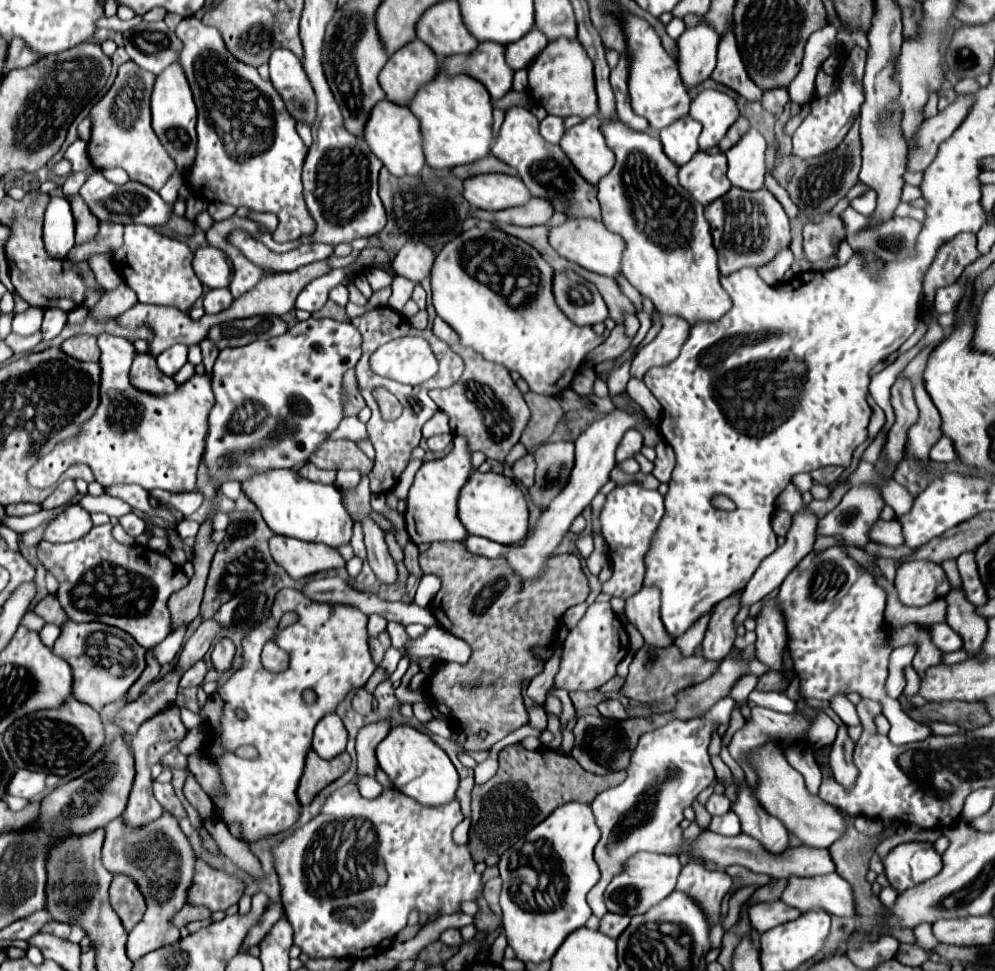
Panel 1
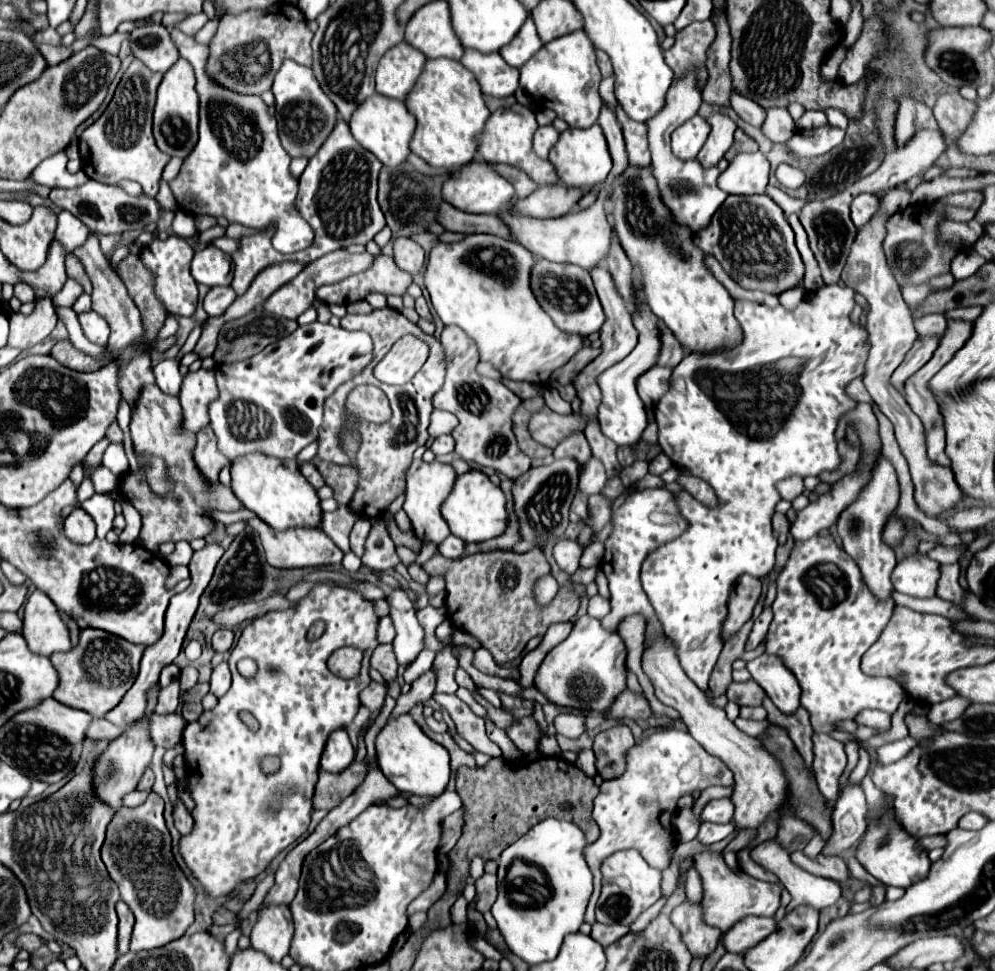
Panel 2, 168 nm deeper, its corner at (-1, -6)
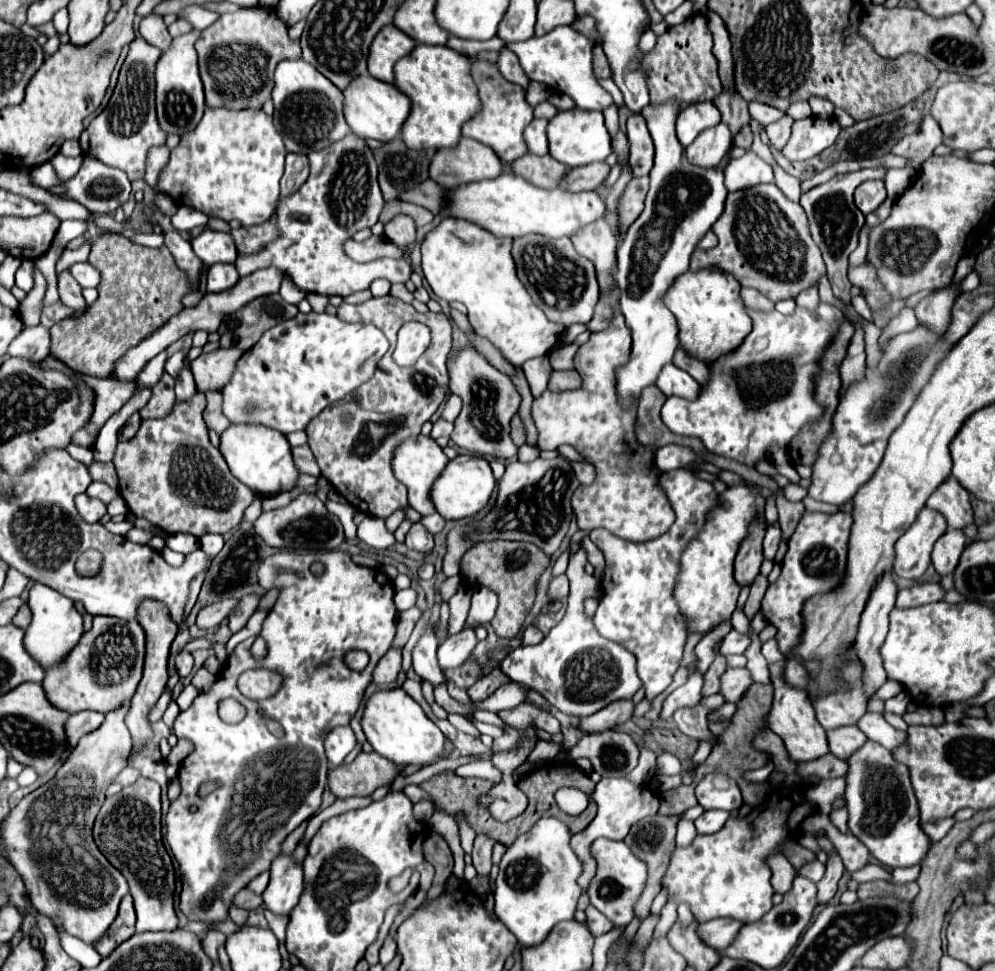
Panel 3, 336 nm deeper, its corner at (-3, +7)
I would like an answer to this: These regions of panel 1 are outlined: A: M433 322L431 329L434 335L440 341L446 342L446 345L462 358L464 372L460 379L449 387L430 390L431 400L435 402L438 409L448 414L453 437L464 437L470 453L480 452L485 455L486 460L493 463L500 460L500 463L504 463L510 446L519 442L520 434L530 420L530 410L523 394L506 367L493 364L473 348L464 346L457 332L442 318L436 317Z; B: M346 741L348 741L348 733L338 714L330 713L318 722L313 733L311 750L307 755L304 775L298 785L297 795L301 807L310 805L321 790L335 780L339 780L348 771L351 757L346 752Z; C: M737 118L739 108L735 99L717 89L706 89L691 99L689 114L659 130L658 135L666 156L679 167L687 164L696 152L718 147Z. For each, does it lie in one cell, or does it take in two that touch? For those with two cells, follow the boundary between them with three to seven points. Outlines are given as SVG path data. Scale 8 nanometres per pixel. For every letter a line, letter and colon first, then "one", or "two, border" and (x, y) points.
A: one
B: two, border (311, 749), (324, 759), (330, 759), (345, 751)
C: two, border (689, 112), (702, 127), (697, 142), (699, 150)

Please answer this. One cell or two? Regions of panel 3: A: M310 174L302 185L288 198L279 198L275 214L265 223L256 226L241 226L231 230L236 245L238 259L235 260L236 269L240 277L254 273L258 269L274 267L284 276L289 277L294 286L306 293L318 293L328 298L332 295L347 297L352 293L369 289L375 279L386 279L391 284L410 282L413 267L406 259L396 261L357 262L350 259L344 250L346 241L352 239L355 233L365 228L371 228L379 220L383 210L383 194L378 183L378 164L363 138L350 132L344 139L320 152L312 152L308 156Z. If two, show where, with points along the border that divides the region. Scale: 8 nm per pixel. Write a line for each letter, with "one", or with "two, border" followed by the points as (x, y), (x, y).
A: two, border (275, 213), (279, 228), (277, 236), (254, 253), (238, 255)

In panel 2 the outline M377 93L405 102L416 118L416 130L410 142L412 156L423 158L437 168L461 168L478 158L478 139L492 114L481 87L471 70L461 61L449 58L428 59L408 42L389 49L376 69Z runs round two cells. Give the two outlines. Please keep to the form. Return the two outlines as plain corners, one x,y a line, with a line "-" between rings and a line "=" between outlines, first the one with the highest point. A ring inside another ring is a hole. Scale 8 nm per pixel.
401,41
389,49
376,69
377,93
405,101
415,87
427,62
423,52
=
449,58
427,59
425,69
404,101
416,118
416,130
410,142
412,156
423,158
437,168
461,168
478,158
478,139
492,114
481,87
471,70
461,61

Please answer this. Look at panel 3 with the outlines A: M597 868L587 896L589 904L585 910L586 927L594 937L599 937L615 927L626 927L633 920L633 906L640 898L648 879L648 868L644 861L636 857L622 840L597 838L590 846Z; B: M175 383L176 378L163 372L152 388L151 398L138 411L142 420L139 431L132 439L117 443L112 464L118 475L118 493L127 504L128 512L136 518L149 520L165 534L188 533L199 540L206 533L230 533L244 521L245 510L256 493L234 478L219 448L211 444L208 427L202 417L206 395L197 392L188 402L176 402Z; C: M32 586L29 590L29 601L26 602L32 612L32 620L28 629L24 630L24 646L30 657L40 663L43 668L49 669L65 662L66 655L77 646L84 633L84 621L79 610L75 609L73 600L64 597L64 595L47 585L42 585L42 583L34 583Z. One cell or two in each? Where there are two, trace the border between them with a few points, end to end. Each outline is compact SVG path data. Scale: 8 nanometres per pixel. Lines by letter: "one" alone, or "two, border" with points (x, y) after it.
A: two, border (590, 906), (594, 906), (613, 927)
B: two, border (176, 402), (168, 414), (160, 418), (142, 420)
C: one

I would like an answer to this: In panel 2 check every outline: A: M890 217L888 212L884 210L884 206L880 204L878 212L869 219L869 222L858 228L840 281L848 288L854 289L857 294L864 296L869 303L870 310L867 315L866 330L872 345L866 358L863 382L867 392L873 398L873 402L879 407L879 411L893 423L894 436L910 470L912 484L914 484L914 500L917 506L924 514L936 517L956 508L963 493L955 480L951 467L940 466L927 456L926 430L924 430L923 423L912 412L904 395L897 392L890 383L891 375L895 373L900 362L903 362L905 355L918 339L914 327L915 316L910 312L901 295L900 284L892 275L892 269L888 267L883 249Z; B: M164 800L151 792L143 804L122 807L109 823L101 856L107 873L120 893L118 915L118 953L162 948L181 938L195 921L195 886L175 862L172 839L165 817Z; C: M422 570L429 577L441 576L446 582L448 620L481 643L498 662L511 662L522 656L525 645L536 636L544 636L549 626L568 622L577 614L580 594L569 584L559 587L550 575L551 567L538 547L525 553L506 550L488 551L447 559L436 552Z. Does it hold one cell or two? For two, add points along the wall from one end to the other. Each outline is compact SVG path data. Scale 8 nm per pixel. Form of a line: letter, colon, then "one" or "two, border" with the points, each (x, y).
A: one
B: two, border (119, 899), (128, 906), (134, 916), (134, 924), (129, 940), (130, 950)
C: two, border (549, 575), (543, 575), (534, 584), (534, 598), (539, 603), (546, 604), (560, 588)

